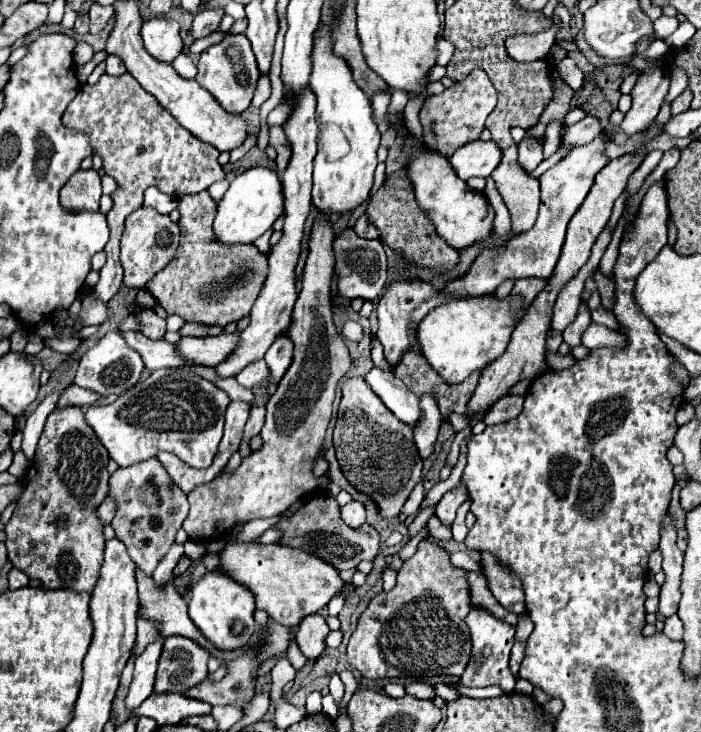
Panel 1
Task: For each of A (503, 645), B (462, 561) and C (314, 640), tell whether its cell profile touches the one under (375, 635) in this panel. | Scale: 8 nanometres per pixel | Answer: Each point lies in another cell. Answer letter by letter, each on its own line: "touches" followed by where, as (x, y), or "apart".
A: touches (470, 643)
B: touches (453, 564)
C: apart

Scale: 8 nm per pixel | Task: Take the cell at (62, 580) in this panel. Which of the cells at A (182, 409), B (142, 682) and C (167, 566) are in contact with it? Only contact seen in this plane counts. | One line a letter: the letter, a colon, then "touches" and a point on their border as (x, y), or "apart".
A: touches (95, 433)
B: apart
C: apart

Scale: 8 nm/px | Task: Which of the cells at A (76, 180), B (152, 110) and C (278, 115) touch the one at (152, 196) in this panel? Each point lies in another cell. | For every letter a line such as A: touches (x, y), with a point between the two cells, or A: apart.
A: apart
B: touches (158, 190)
C: apart

